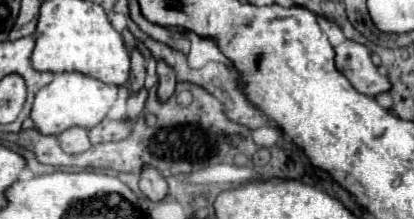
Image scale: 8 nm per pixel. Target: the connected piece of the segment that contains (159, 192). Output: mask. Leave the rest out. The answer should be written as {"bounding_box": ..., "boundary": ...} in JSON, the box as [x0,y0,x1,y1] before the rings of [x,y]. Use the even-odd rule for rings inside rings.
{"bounding_box":[140,167,168,201],"boundary":[[[144,167],[140,175],[140,191],[150,199],[150,201],[162,201],[168,195],[168,183],[160,175],[158,169]]]}

